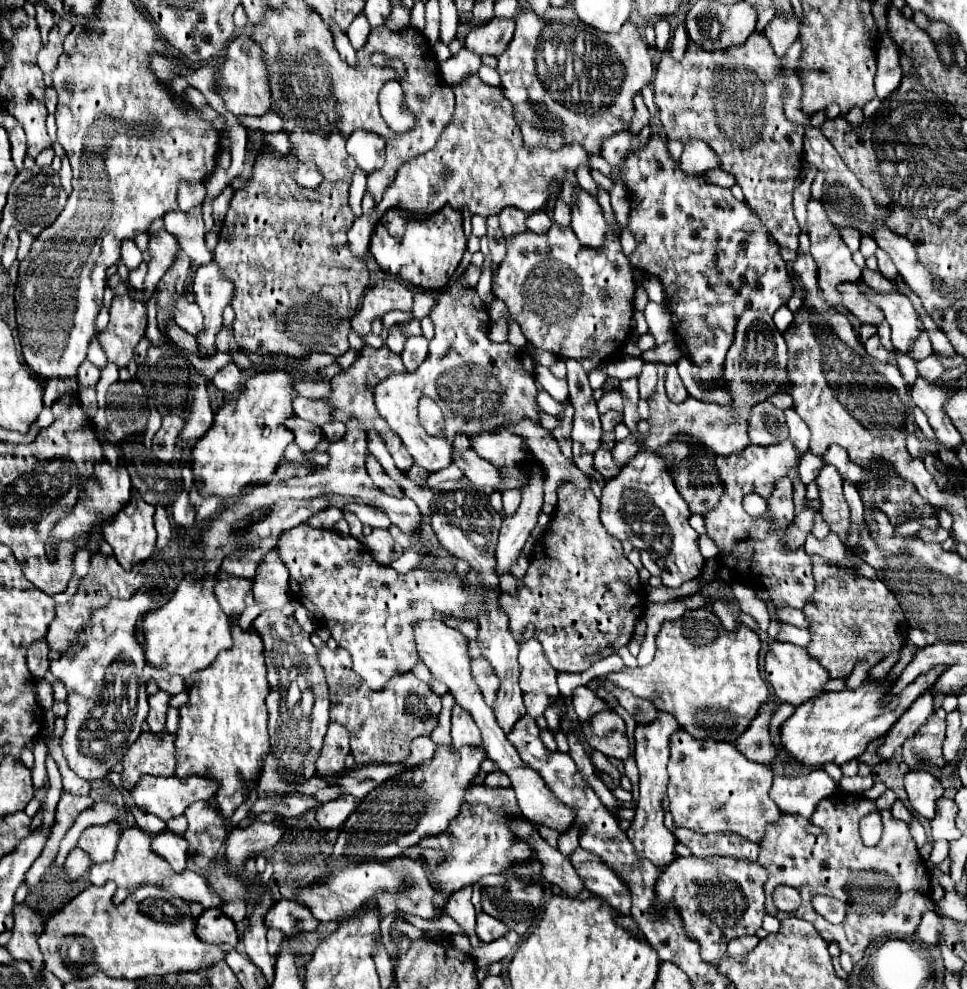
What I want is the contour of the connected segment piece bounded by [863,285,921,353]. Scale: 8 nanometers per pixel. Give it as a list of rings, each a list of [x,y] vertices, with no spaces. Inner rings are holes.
[[[863,285],[863,291],[867,293],[867,297],[871,297],[871,301],[875,301],[875,305],[883,309],[887,323],[891,325],[893,347],[903,353],[909,351],[909,347],[921,335],[921,329],[919,329],[921,317],[911,305],[911,301],[897,293],[875,293],[867,285]]]

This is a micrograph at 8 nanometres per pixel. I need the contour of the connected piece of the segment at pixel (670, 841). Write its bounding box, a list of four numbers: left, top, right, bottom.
[627,711,679,865]

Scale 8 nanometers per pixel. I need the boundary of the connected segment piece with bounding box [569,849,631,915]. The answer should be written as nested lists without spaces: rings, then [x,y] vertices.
[[[575,849],[569,859],[591,893],[607,899],[617,913],[631,915],[631,891],[607,863],[585,849]]]

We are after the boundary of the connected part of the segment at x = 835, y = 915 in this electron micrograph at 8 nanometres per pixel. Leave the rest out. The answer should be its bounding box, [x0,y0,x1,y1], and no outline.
[813,897,845,923]

